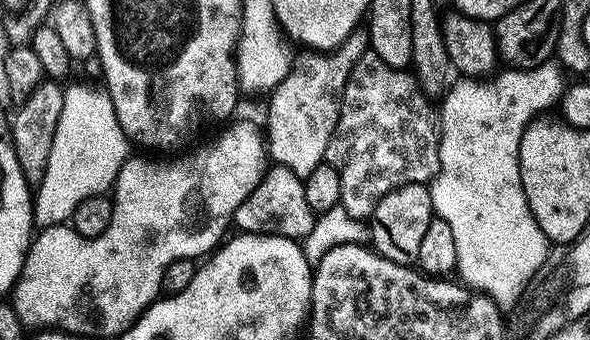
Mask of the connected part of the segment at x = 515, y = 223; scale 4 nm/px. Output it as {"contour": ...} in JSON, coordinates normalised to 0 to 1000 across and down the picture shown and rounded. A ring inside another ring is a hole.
{"contour":[[[939,176],[900,206],[858,200],[853,209],[846,229],[836,226],[832,235],[778,226],[754,268],[756,291],[749,312],[746,300],[746,494],[727,550],[737,576],[756,571],[753,638],[766,668],[766,694],[773,706],[775,815],[788,838],[829,865],[846,894],[869,894],[876,888],[900,812],[929,771],[929,706],[915,659],[908,659],[902,612],[895,612],[888,541],[881,529],[881,412],[893,371],[917,338],[912,332],[951,291],[963,241],[953,232],[953,194]]]}

